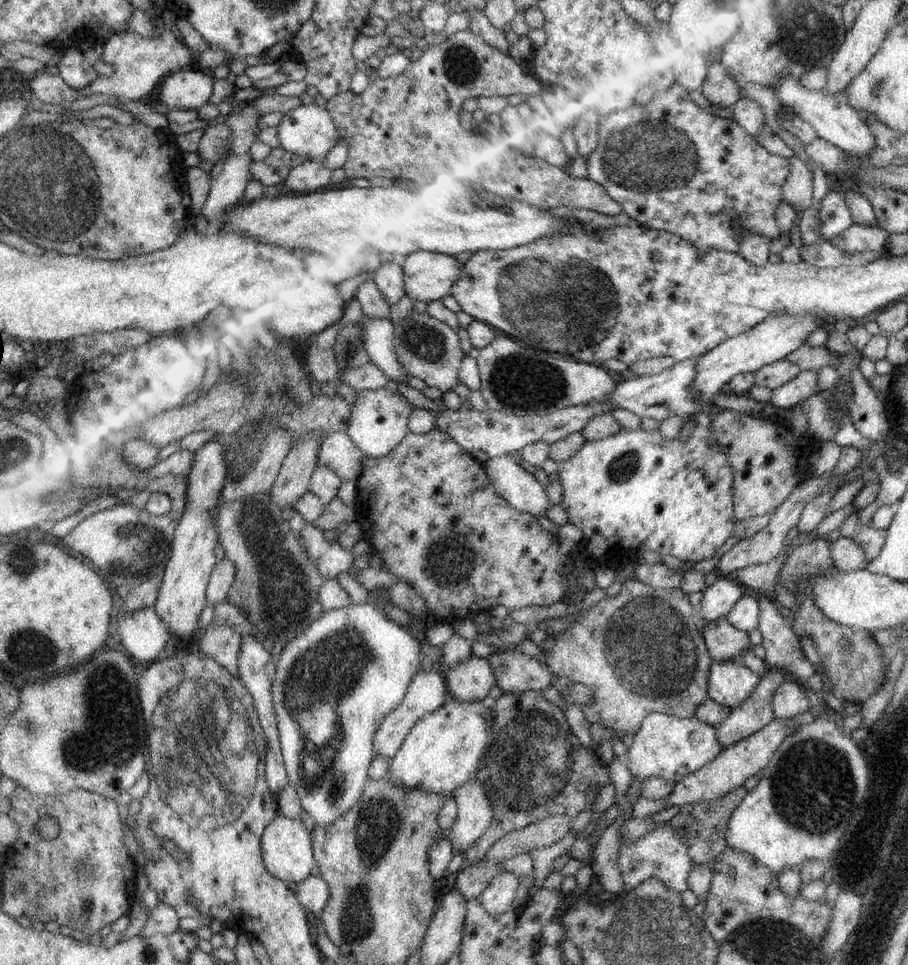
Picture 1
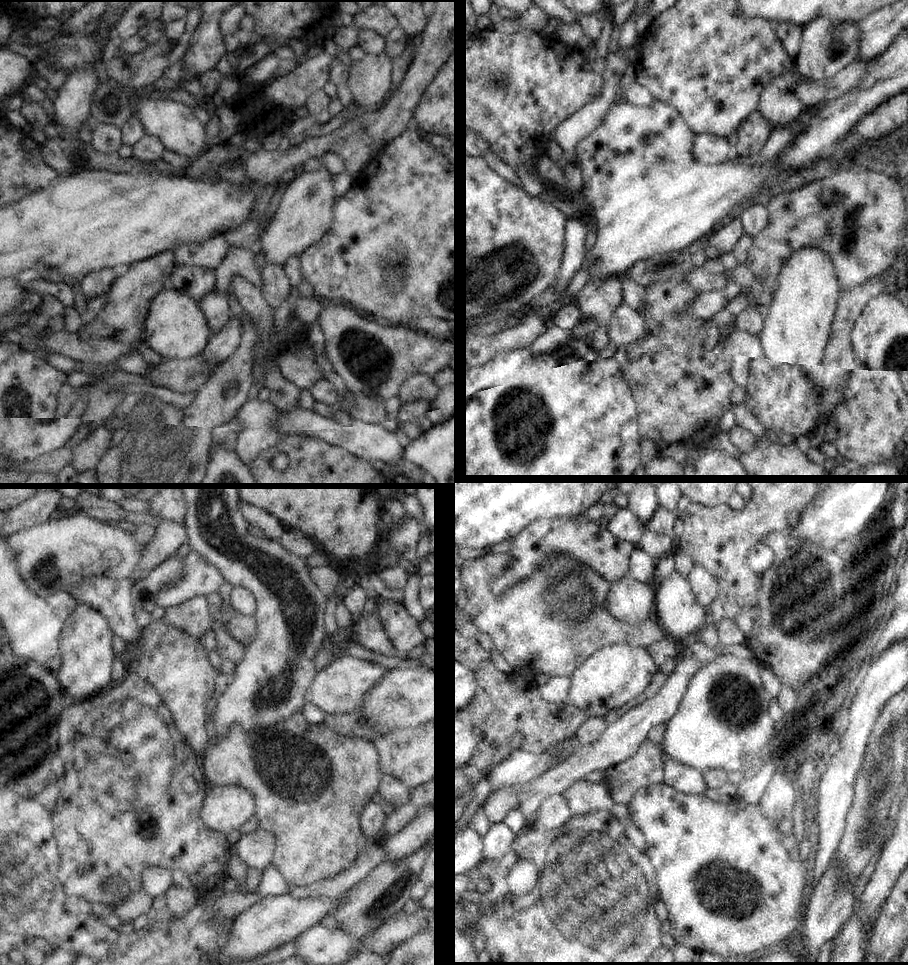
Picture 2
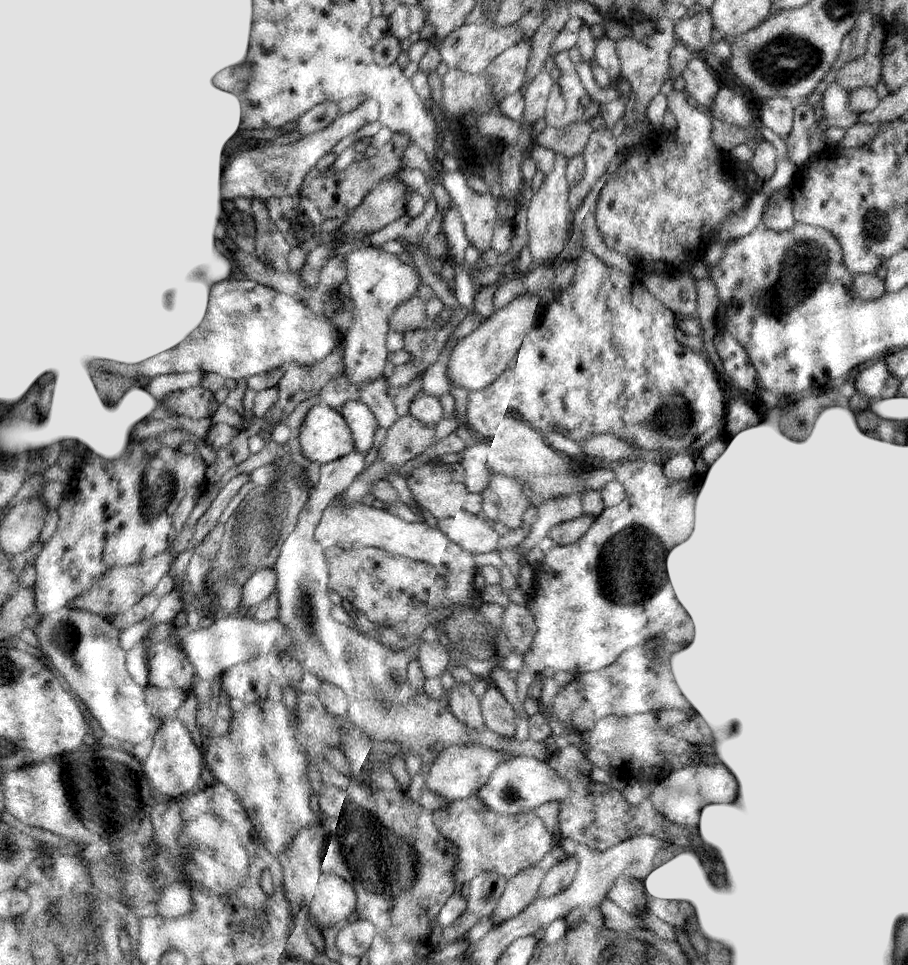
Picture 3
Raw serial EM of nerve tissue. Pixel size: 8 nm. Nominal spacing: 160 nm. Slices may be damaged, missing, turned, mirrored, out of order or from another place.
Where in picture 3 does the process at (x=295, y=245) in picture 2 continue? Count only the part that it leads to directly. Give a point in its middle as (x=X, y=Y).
(x=481, y=359)

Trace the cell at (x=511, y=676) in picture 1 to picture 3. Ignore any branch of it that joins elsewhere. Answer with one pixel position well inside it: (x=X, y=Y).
(x=501, y=716)

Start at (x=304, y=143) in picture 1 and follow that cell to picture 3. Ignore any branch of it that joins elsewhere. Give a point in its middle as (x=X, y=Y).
(x=379, y=284)

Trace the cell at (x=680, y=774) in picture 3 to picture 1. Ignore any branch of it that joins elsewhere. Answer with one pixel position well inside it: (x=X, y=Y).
(x=668, y=747)

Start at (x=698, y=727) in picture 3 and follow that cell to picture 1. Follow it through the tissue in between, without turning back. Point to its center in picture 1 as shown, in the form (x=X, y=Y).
(x=730, y=682)

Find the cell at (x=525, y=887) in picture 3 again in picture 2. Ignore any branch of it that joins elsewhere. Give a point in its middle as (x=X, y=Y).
(x=424, y=826)

